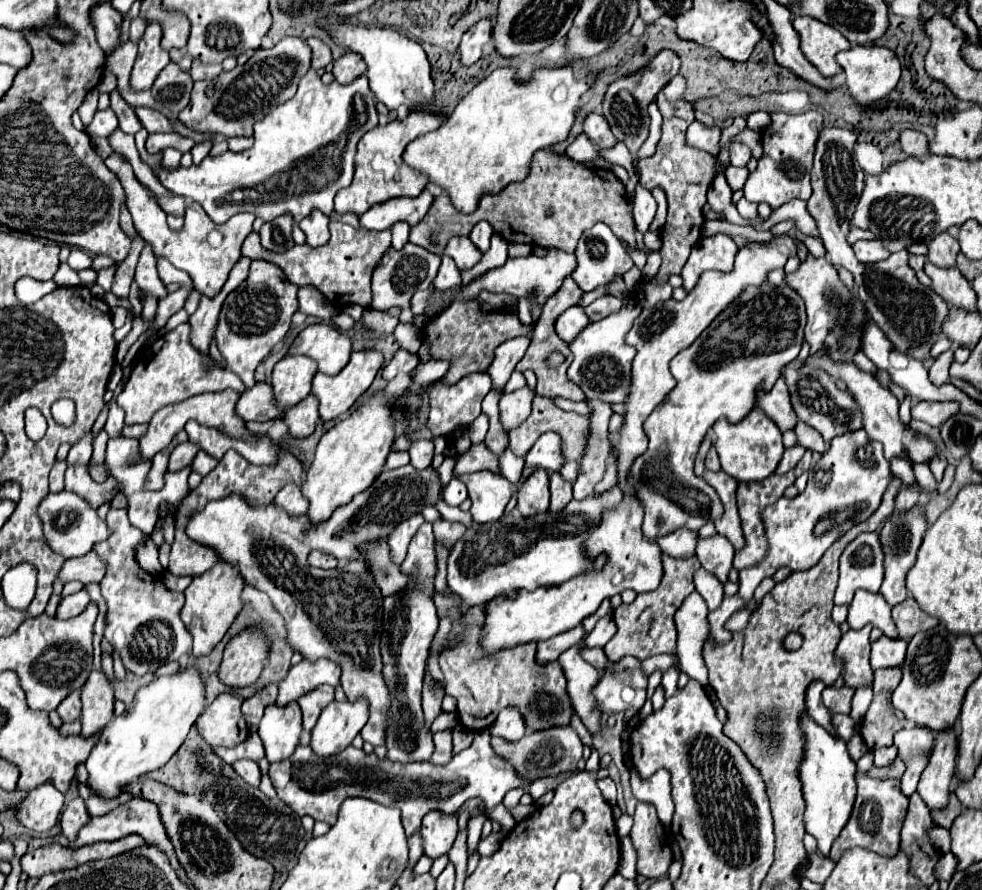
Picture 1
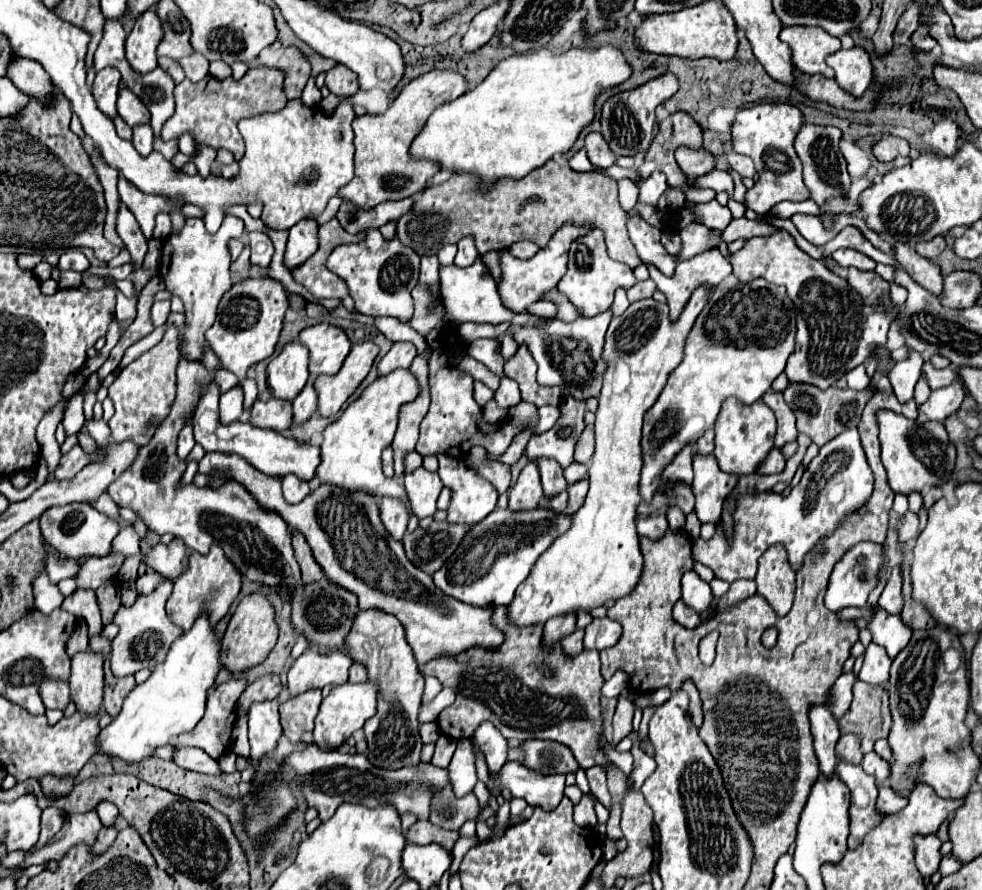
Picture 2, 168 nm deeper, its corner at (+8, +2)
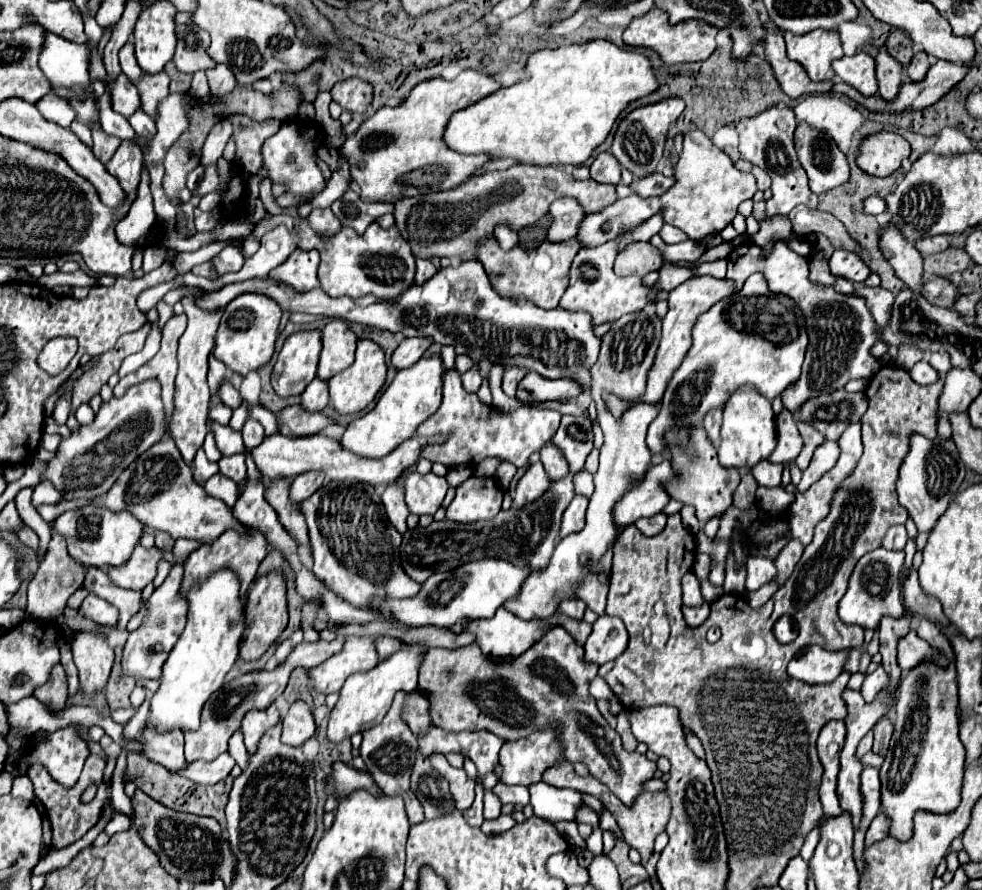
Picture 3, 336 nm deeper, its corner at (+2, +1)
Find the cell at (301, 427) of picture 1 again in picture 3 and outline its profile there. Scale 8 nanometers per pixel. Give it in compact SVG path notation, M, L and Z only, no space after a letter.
M314 379L306 389L304 393L300 395L300 405L304 409L308 409L308 413L316 413L316 411L322 411L326 405L328 405L328 385L326 381L322 379Z

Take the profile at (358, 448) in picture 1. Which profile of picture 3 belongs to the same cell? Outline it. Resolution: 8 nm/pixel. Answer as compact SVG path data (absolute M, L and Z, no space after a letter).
M432 357L432 359L420 359L408 369L402 369L396 373L394 381L386 387L386 391L380 395L378 403L374 405L372 411L366 415L354 419L342 439L340 447L356 453L358 457L382 457L388 455L392 449L396 449L402 441L410 439L418 425L426 421L442 401L442 359Z

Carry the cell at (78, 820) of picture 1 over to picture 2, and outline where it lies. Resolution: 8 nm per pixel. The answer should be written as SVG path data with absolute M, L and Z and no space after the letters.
M44 776L40 778L40 786L46 794L66 794L70 792L70 788L74 788L74 778L76 776L64 776L64 778Z

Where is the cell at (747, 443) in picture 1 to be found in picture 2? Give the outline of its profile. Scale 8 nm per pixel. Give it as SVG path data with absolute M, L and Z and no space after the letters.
M736 398L724 400L718 420L716 420L716 448L714 456L722 472L728 474L752 474L756 466L768 456L774 446L774 432L776 432L776 418L774 412L764 402L754 402L752 406L738 402Z

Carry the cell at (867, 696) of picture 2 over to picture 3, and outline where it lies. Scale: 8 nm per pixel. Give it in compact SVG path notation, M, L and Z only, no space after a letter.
M884 715L884 717L874 725L872 731L874 731L874 747L872 747L872 751L884 755L884 753L888 751L888 743L890 743L890 737L892 737L892 731L894 731L894 725L892 725L890 717Z

